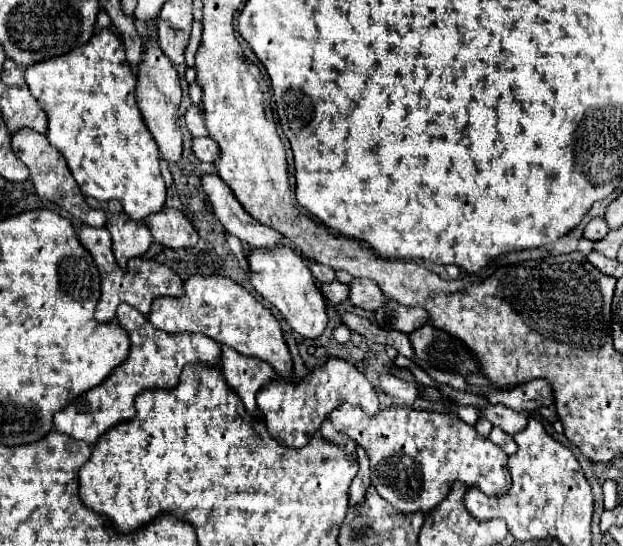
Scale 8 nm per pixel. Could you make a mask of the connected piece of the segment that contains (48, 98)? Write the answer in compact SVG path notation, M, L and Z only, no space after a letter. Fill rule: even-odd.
M97 29L91 41L63 57L27 67L29 91L47 115L47 139L65 157L79 189L97 201L117 199L133 221L143 221L165 205L165 181L159 171L159 151L135 103L135 75L125 59L121 39L109 29Z

